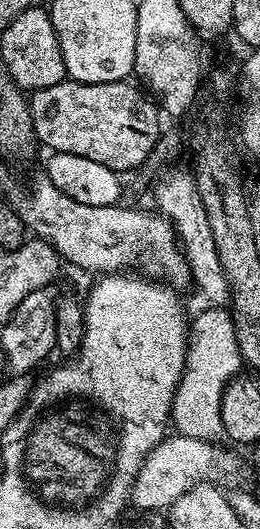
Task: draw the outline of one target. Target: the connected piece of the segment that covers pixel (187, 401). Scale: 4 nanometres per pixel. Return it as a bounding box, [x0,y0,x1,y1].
[170,308,244,443]

